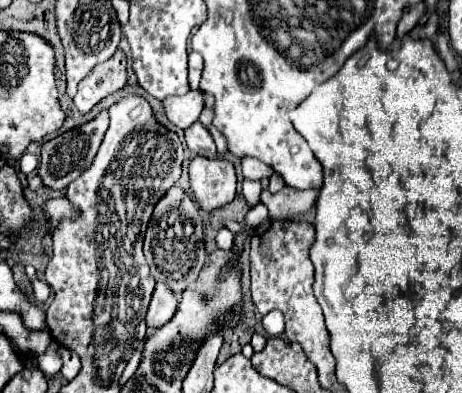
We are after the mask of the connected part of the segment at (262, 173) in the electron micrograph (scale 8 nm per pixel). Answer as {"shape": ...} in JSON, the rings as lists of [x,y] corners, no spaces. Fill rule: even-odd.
{"shape":[[[244,156],[244,158],[240,158],[240,162],[242,162],[242,174],[248,180],[262,180],[262,178],[272,176],[272,168],[256,158]]]}

